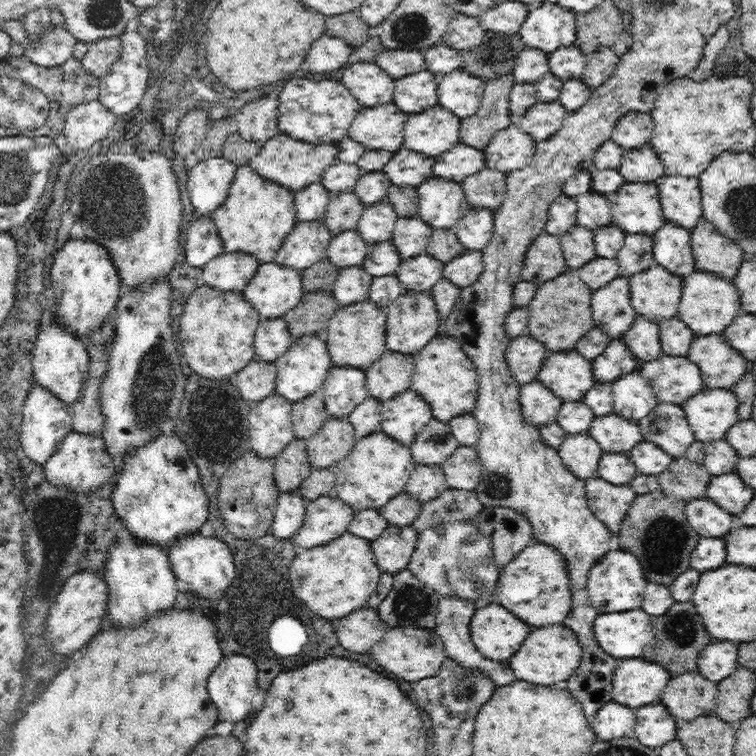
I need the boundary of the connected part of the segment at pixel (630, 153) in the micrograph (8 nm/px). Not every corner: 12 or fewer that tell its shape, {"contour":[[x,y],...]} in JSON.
{"contour":[[650,146],[625,150],[626,183],[654,183],[665,174]]}

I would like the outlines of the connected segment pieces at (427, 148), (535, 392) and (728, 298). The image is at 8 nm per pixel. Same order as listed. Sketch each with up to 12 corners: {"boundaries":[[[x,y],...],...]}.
{"boundaries":[[[439,104],[410,114],[405,147],[434,158],[459,143],[459,119]],[[534,380],[519,386],[522,421],[556,422],[564,400]],[[716,274],[684,277],[677,316],[694,336],[738,316],[738,290]]]}

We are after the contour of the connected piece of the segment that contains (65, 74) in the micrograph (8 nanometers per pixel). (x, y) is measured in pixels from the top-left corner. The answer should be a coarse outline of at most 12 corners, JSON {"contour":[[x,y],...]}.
{"contour":[[25,56],[19,81],[49,100],[36,134],[62,134],[65,114],[96,100],[99,82],[74,57],[46,68]]}

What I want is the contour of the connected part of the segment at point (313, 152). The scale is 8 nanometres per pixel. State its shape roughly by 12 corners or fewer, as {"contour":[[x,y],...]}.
{"contour":[[277,134],[248,167],[293,193],[320,183],[337,145]]}

